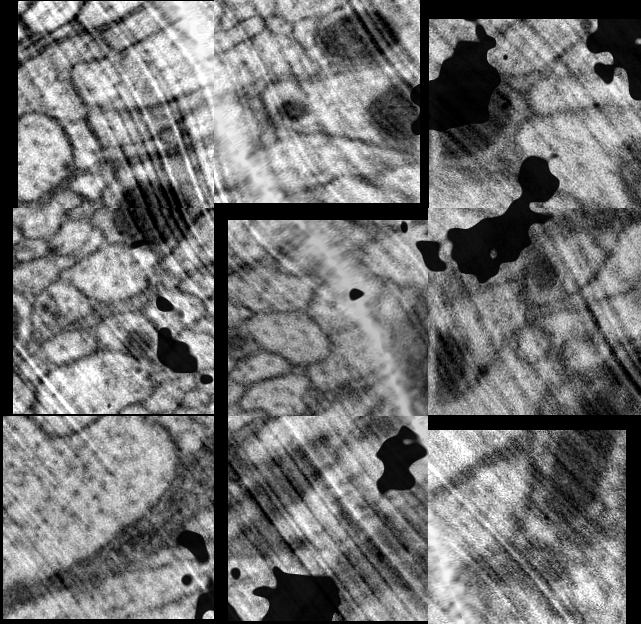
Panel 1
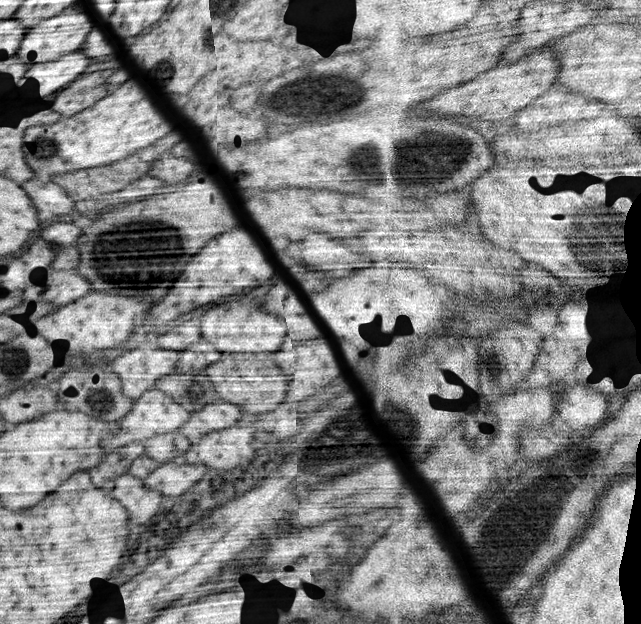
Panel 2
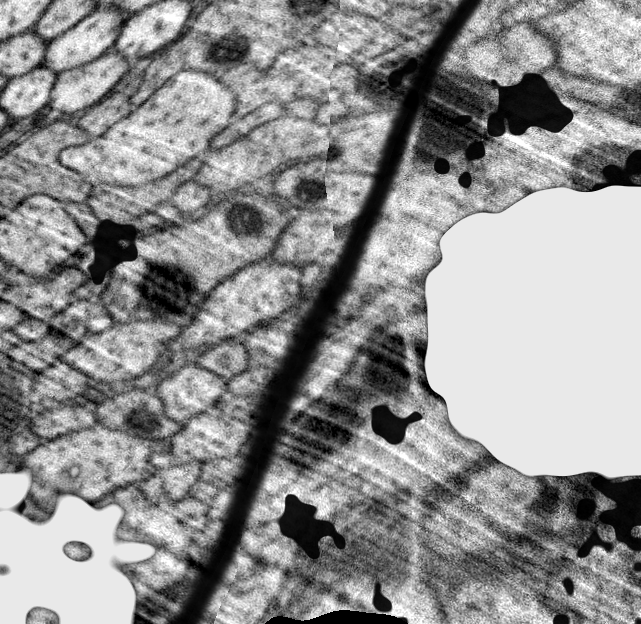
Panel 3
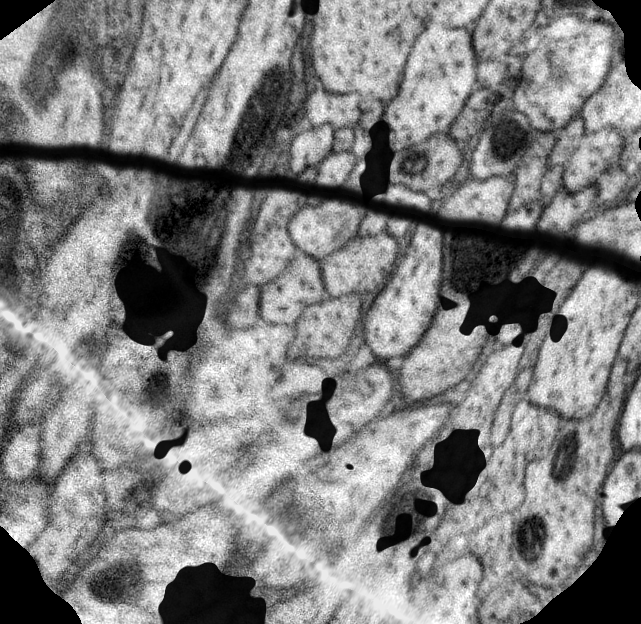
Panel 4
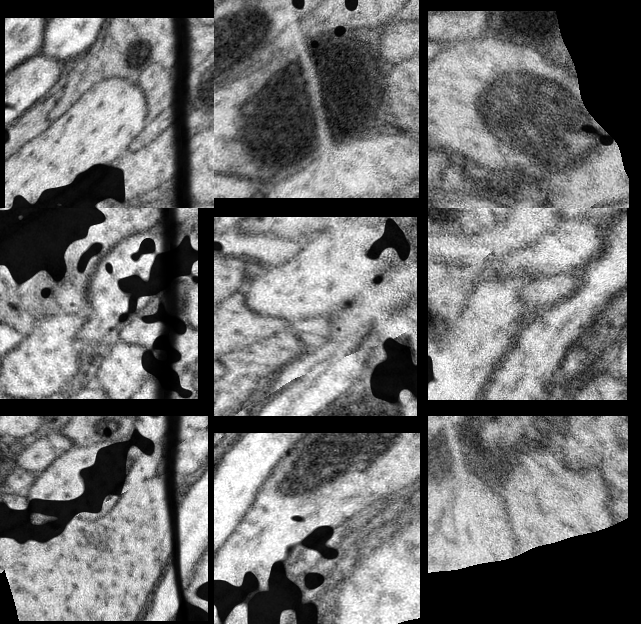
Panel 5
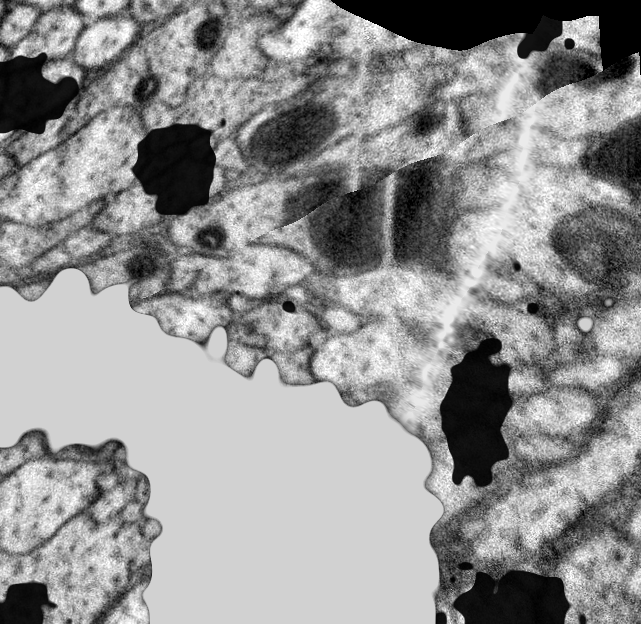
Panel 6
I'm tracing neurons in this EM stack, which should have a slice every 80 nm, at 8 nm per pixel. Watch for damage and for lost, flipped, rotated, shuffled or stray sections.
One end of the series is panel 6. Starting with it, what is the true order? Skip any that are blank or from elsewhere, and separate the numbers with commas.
6, 5, 3, 1, 2, 4

